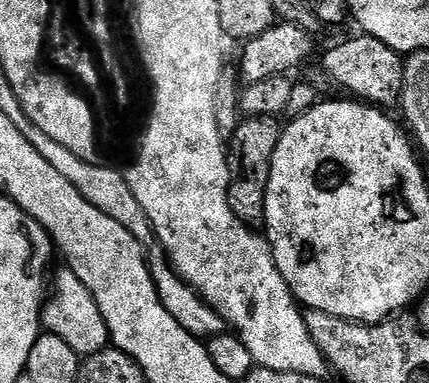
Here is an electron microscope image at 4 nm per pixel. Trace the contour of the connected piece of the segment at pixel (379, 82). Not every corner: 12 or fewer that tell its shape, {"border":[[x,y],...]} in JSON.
{"border":[[366,34],[335,44],[322,71],[384,110],[403,98],[404,57]]}

